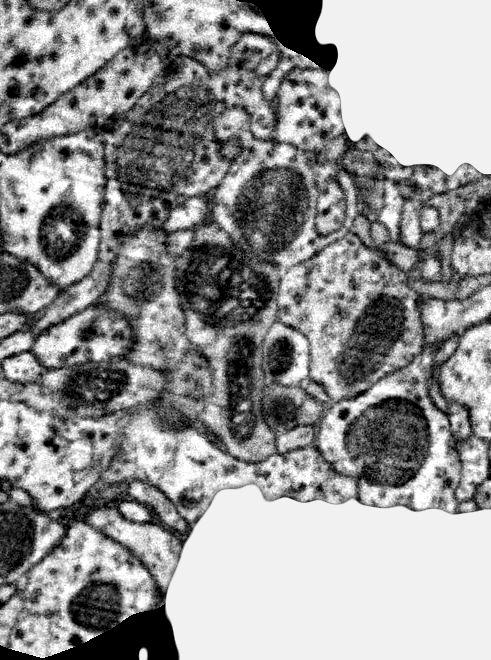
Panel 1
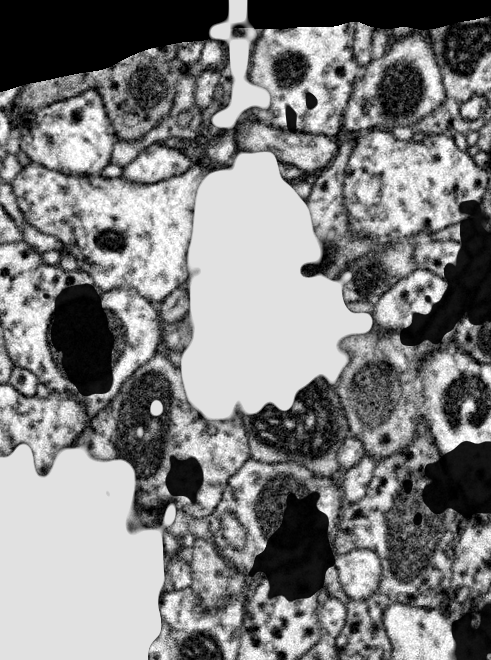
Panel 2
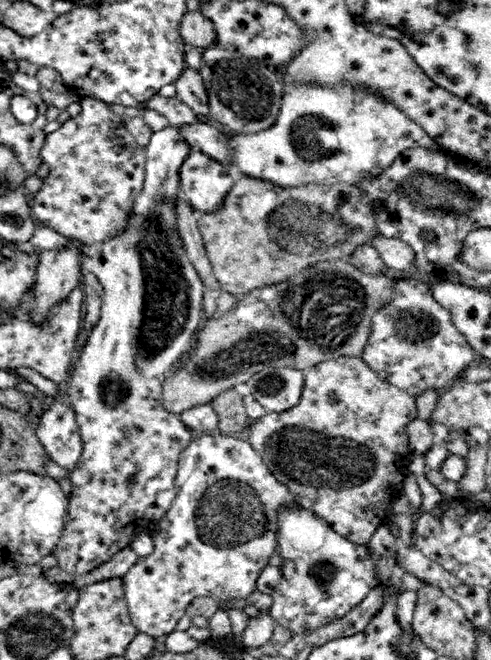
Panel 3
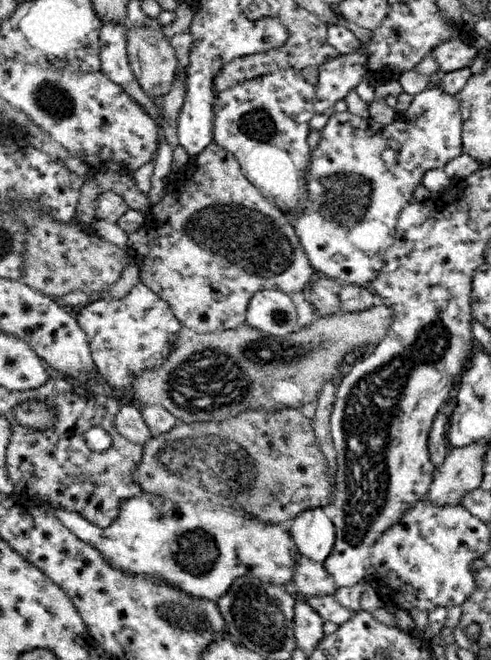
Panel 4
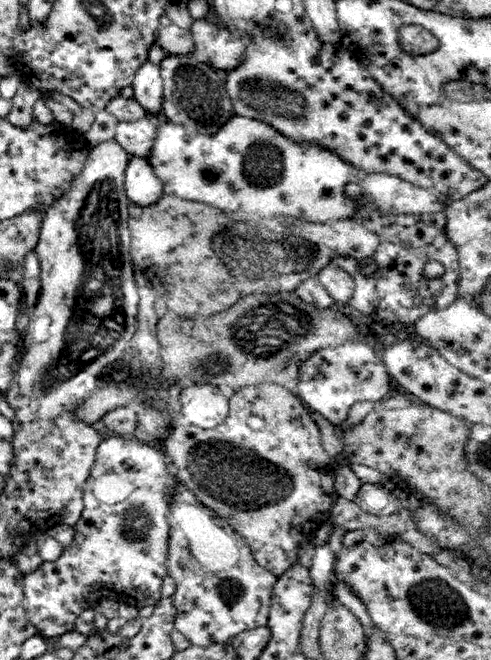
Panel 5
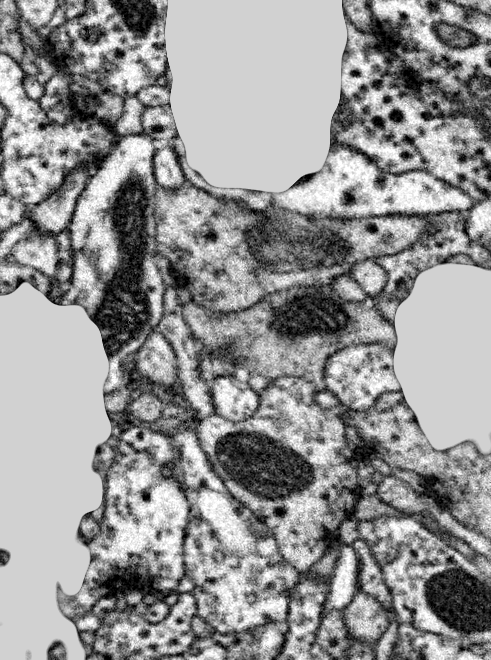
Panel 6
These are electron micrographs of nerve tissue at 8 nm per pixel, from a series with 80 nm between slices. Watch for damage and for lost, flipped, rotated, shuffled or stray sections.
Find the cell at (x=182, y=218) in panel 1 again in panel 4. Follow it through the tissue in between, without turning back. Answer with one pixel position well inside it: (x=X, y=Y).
(x=131, y=423)

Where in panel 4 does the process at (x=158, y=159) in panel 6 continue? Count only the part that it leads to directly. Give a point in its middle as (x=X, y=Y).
(x=313, y=532)

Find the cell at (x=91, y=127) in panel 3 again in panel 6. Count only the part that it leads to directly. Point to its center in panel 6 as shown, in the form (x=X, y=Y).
(x=36, y=156)

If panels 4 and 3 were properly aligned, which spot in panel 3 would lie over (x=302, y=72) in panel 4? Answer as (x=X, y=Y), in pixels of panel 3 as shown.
(x=290, y=630)

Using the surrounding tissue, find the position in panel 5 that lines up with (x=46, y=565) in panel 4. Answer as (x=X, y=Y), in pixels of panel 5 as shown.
(x=414, y=138)

